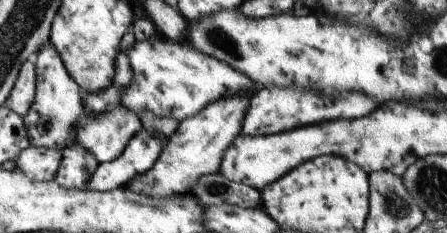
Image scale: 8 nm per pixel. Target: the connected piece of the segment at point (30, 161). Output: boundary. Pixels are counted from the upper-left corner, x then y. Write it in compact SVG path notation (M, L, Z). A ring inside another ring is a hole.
M30 145L18 154L16 170L37 182L49 182L55 177L63 151L59 148L43 148Z

